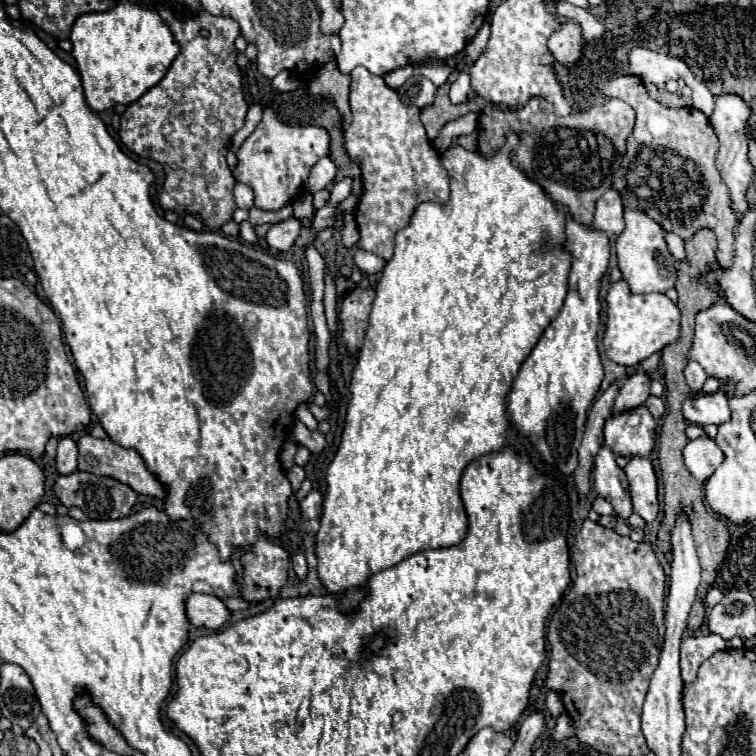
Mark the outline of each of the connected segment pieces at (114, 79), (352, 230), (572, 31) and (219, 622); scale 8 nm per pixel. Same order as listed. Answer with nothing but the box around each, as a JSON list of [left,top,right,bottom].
[[71,1,179,111],[341,213,359,247],[547,21,583,67],[185,593,229,629]]

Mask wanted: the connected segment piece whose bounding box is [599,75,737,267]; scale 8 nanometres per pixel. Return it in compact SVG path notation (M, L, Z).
M635 75L611 79L599 87L607 97L617 97L637 111L637 121L627 139L627 153L621 169L613 179L613 187L623 195L625 209L647 213L665 231L689 239L697 229L709 227L717 235L717 261L721 267L731 265L733 229L737 215L731 211L731 195L715 167L719 139L709 119L695 107L671 109L647 95L645 85Z

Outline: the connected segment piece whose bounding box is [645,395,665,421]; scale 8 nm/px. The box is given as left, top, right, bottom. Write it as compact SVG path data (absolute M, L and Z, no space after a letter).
M651 395L651 397L645 401L645 407L651 411L651 415L653 415L657 421L663 417L663 411L665 411L665 409L663 409L663 401L661 401L659 397L653 397L653 395Z

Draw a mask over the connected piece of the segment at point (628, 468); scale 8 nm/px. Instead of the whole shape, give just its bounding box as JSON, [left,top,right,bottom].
[625,457,659,519]

